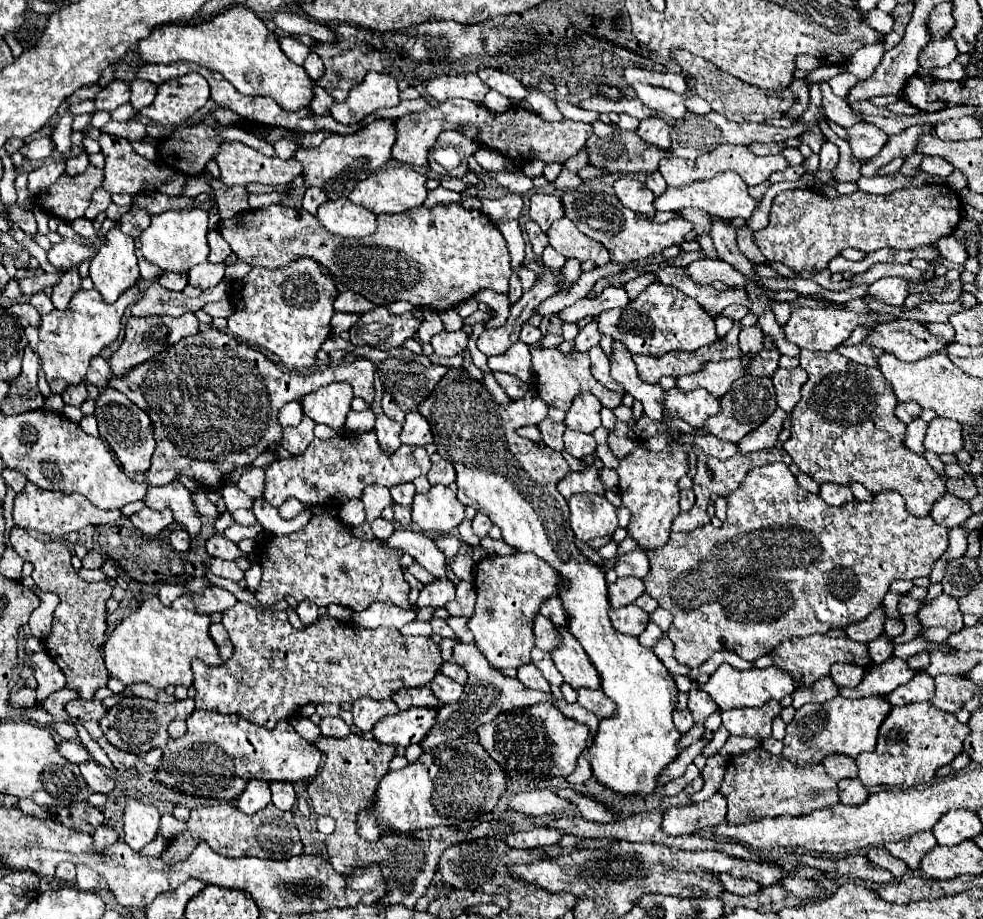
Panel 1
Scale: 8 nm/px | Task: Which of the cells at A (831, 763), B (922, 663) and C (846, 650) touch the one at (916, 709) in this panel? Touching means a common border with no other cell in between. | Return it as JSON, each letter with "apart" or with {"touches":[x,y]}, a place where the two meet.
{"A":{"touches":[856,767]},"B":"apart","C":"apart"}

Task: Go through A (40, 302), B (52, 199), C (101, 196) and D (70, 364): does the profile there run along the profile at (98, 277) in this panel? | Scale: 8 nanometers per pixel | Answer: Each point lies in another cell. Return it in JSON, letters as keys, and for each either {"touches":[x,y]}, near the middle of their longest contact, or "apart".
{"A":"apart","B":"apart","C":"apart","D":{"touches":[117,297]}}

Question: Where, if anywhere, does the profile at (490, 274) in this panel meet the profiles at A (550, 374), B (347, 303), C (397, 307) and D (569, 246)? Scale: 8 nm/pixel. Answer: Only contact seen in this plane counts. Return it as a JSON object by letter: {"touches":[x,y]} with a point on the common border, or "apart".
{"A":"apart","B":{"touches":[359,294]},"C":{"touches":[409,302]},"D":"apart"}

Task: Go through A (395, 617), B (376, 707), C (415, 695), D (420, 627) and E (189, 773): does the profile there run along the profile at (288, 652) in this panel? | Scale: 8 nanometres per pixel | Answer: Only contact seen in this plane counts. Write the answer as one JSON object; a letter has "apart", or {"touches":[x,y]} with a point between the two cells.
{"A":{"touches":[374,627]},"B":{"touches":[372,698]},"C":{"touches":[409,687]},"D":{"touches":[413,635]},"E":{"touches":[242,717]}}

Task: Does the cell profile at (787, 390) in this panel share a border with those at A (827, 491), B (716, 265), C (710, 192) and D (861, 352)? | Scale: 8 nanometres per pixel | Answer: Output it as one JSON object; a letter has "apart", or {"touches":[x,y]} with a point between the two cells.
{"A":"apart","B":"apart","C":"apart","D":"apart"}

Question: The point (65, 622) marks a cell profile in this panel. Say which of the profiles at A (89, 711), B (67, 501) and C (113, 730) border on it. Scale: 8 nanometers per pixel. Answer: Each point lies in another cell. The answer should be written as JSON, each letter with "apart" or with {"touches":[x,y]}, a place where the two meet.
{"A":{"touches":[85,699]},"B":{"touches":[22,528]},"C":"apart"}

